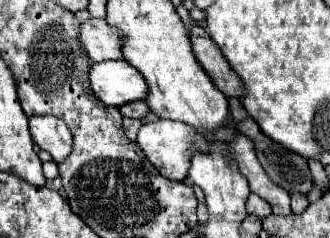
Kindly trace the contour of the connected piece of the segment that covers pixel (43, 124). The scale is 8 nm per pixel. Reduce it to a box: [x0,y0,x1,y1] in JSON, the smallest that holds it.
[30,116,72,164]

